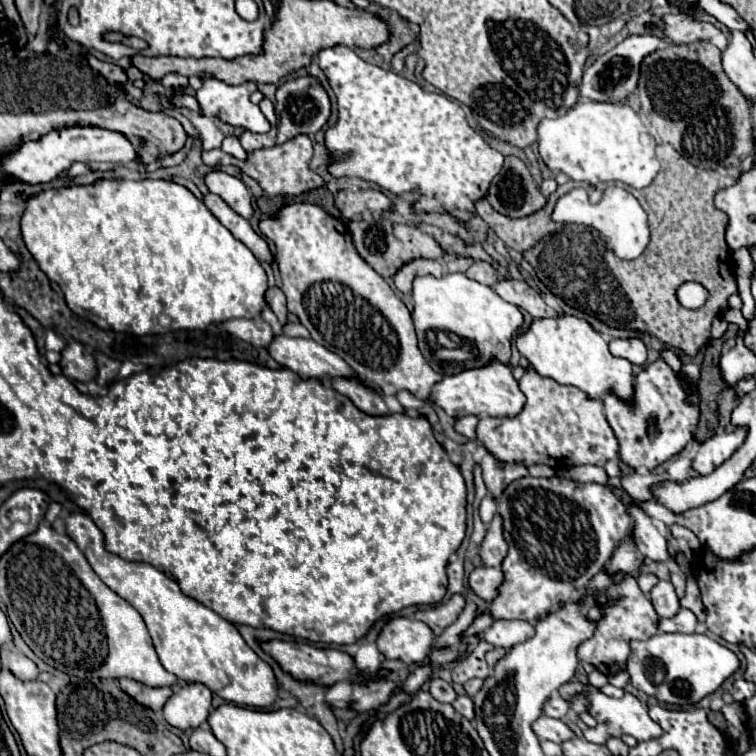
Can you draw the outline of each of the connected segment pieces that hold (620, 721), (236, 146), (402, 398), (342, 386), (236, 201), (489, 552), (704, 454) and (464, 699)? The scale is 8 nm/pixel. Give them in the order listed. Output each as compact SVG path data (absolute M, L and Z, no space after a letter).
M569 682L569 684L565 684L563 688L559 688L559 694L561 694L565 700L571 700L575 694L579 694L579 692L583 692L583 690L587 692L589 702L591 702L589 714L599 722L597 728L583 732L587 740L591 740L591 742L595 742L595 744L605 744L609 736L631 734L631 736L637 738L637 740L651 740L651 738L659 738L659 736L663 734L663 730L659 728L659 724L655 724L655 722L647 716L647 706L643 706L633 694L625 694L623 698L609 698L609 696L601 694L597 688L593 688L593 686L583 686L583 684L579 684L579 682Z
M229 136L229 138L223 140L223 148L221 148L221 150L227 152L227 154L231 154L231 156L237 158L237 160L247 160L247 152L245 152L243 146L239 144L239 140L233 138L233 136Z
M401 390L401 392L397 394L397 400L401 402L401 406L403 406L406 412L411 409L417 411L424 405L424 401L417 400L417 398L411 396L407 390Z
M335 378L331 380L331 386L347 396L361 412L369 414L369 416L389 416L389 408L385 406L383 398L371 390L371 388L363 388L359 384L359 378L351 378L351 380L343 380L343 378Z
M213 170L205 176L205 184L213 194L221 196L223 202L229 204L239 216L243 216L247 220L253 216L251 192L247 190L247 186L239 178L225 174L221 170Z
M495 514L495 518L493 518L479 554L481 554L485 566L501 566L501 562L505 560L507 542L503 538L503 518L499 514Z
M735 428L733 432L719 432L705 440L693 460L693 468L699 474L711 474L717 466L731 458L731 454L745 442L747 428Z
M457 696L457 700L453 702L453 708L461 714L461 716L465 716L467 720L473 720L473 702L471 702L471 698L469 696Z

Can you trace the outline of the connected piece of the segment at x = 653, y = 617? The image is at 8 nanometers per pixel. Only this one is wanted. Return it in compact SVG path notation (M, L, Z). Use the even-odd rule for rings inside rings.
M625 576L617 584L609 586L605 592L599 592L593 600L593 604L585 612L587 620L595 622L597 628L593 636L577 646L577 658L581 662L593 664L601 674L613 676L621 670L625 670L625 662L629 656L629 642L631 640L649 640L659 632L657 622L659 614L655 612L651 600L641 592L637 586L637 580L633 576ZM609 600L615 600L609 604Z

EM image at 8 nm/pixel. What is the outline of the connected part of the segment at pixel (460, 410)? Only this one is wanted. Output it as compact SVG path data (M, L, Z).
M491 362L487 368L465 370L455 376L445 376L441 382L435 384L431 400L453 418L461 418L467 414L473 414L477 418L485 418L485 416L511 418L517 416L525 404L525 396L511 374L511 368L499 362Z

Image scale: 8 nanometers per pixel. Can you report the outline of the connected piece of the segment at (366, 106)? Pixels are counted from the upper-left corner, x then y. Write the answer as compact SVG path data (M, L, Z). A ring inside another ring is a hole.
M327 48L319 52L317 58L335 92L339 112L337 124L325 132L325 146L331 152L327 164L329 174L335 178L359 176L395 196L419 192L419 200L413 202L415 214L449 214L461 224L467 224L475 216L475 202L487 196L491 180L501 172L503 154L491 148L489 142L469 126L461 106L443 94L425 92L419 84L361 60L351 48Z

